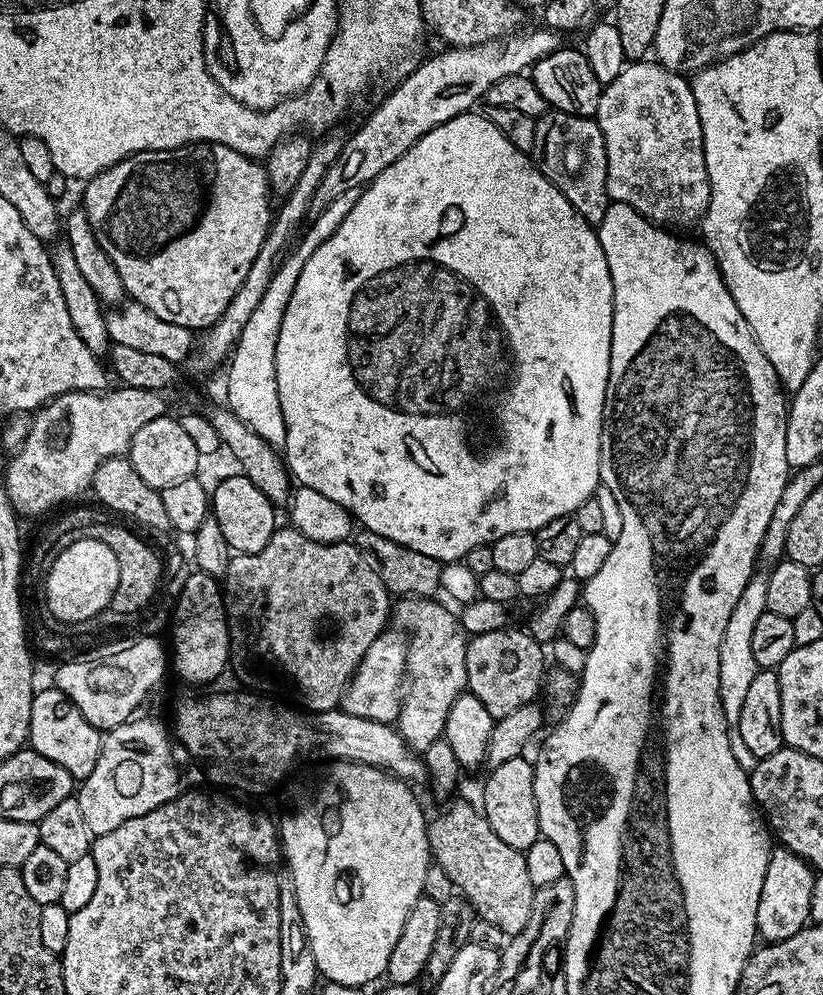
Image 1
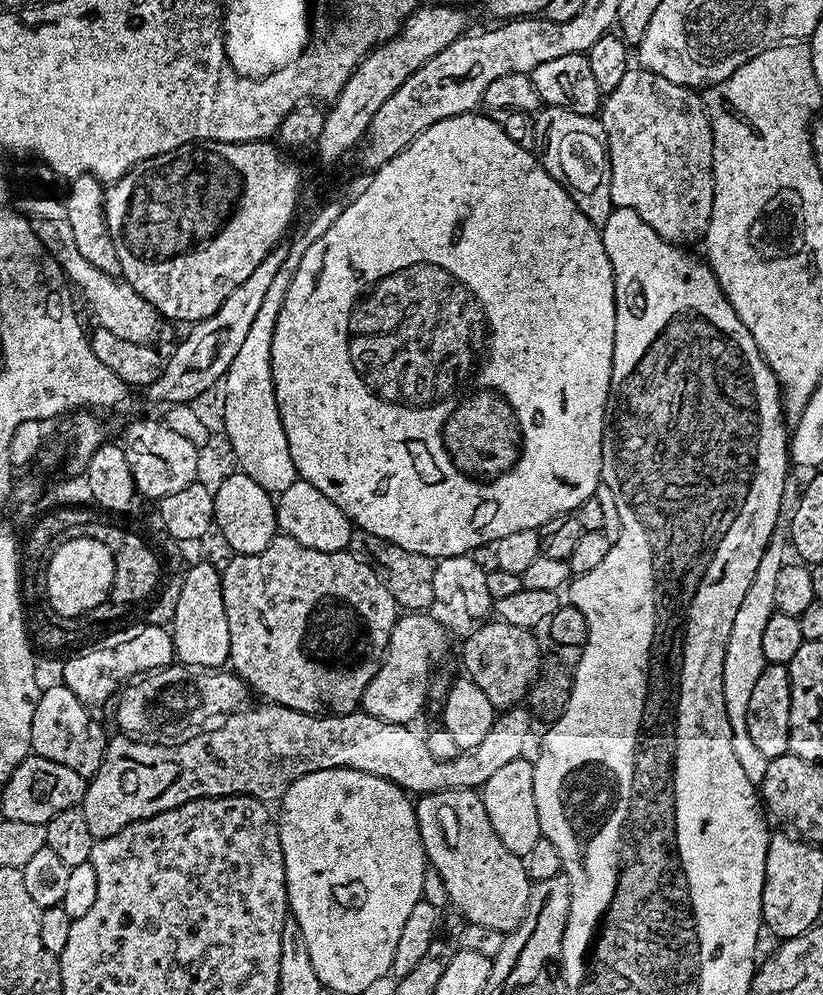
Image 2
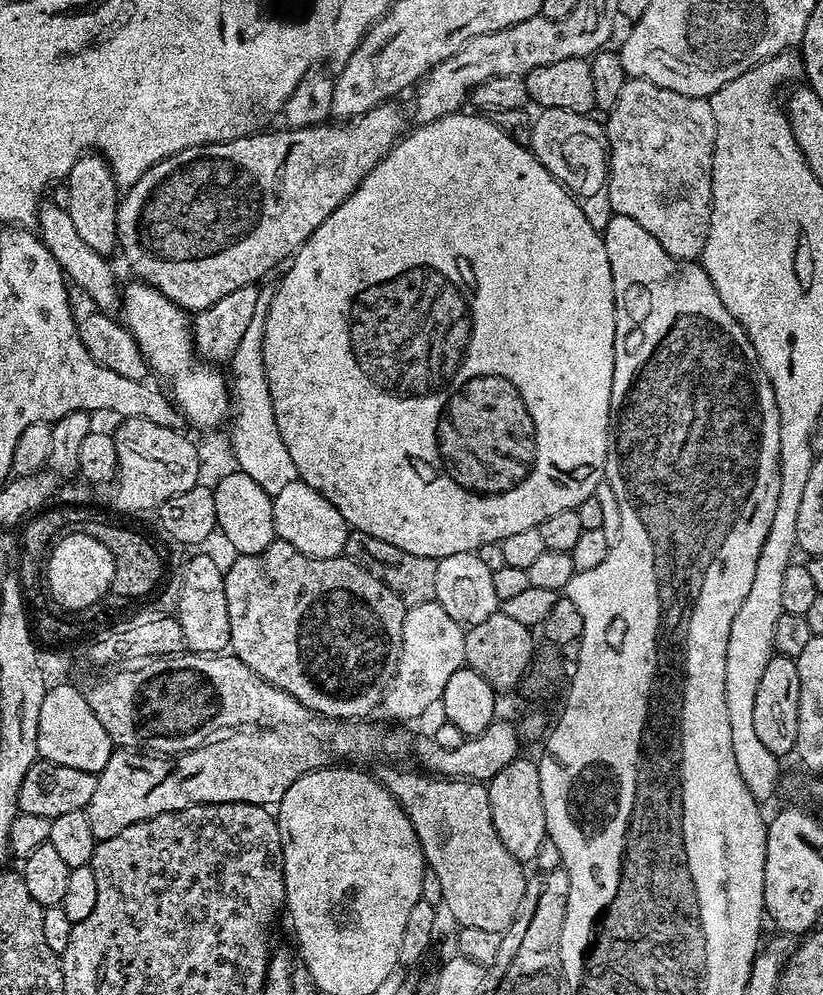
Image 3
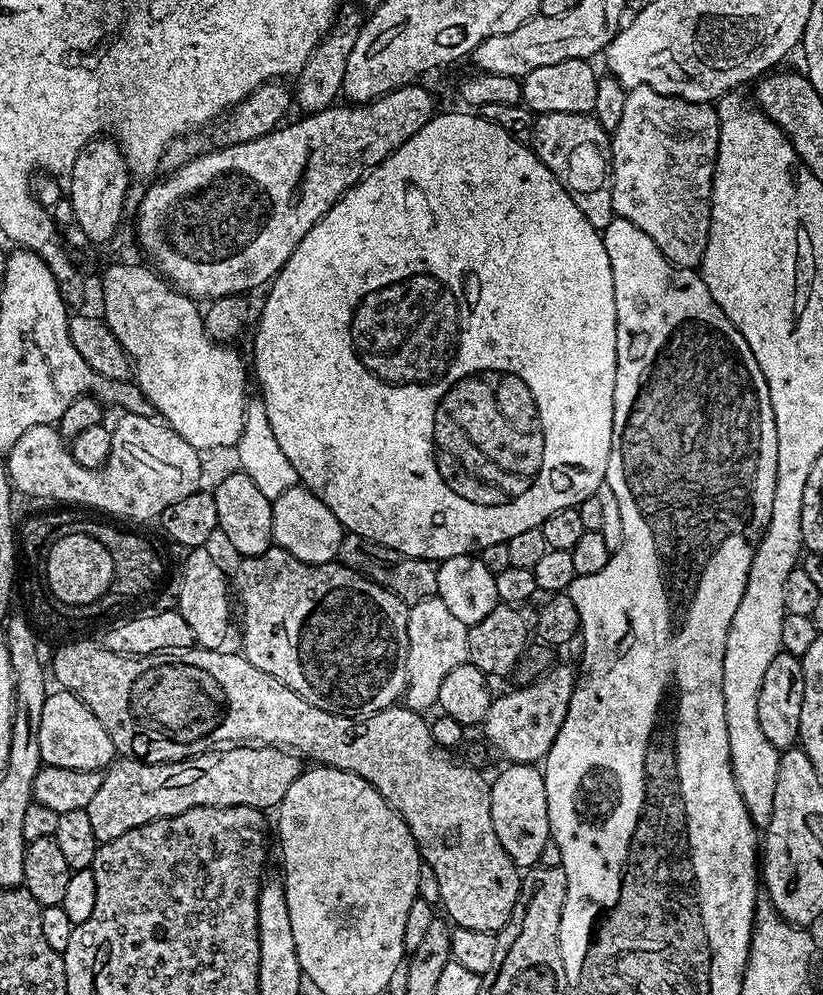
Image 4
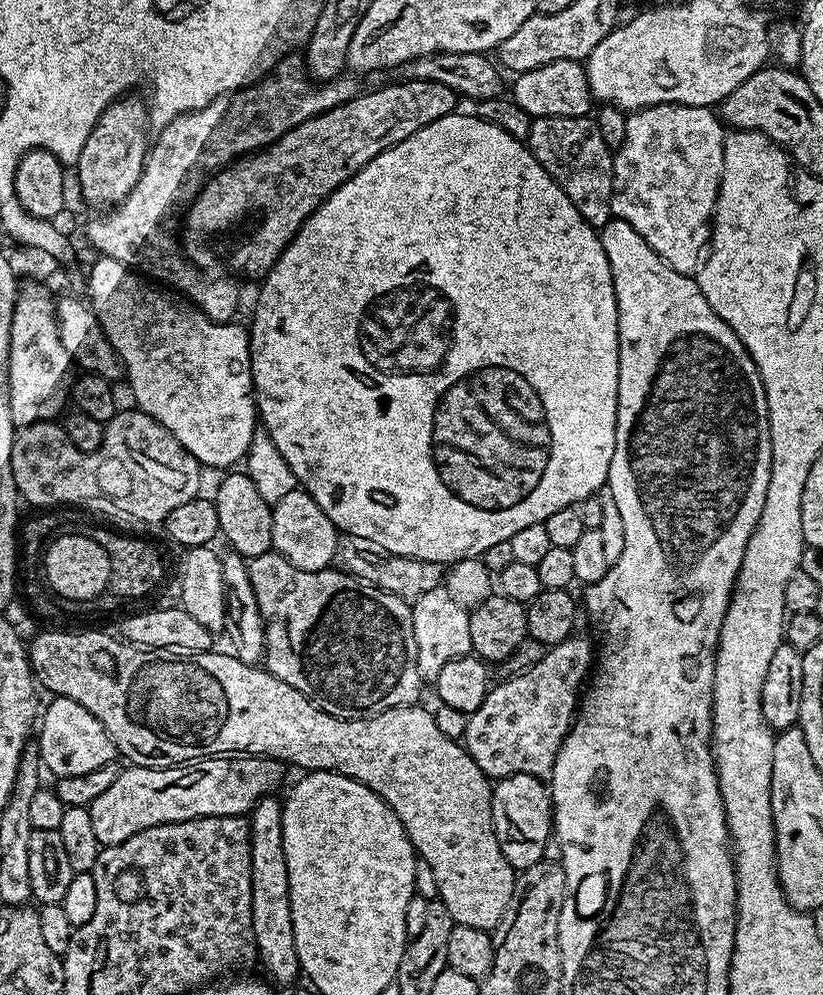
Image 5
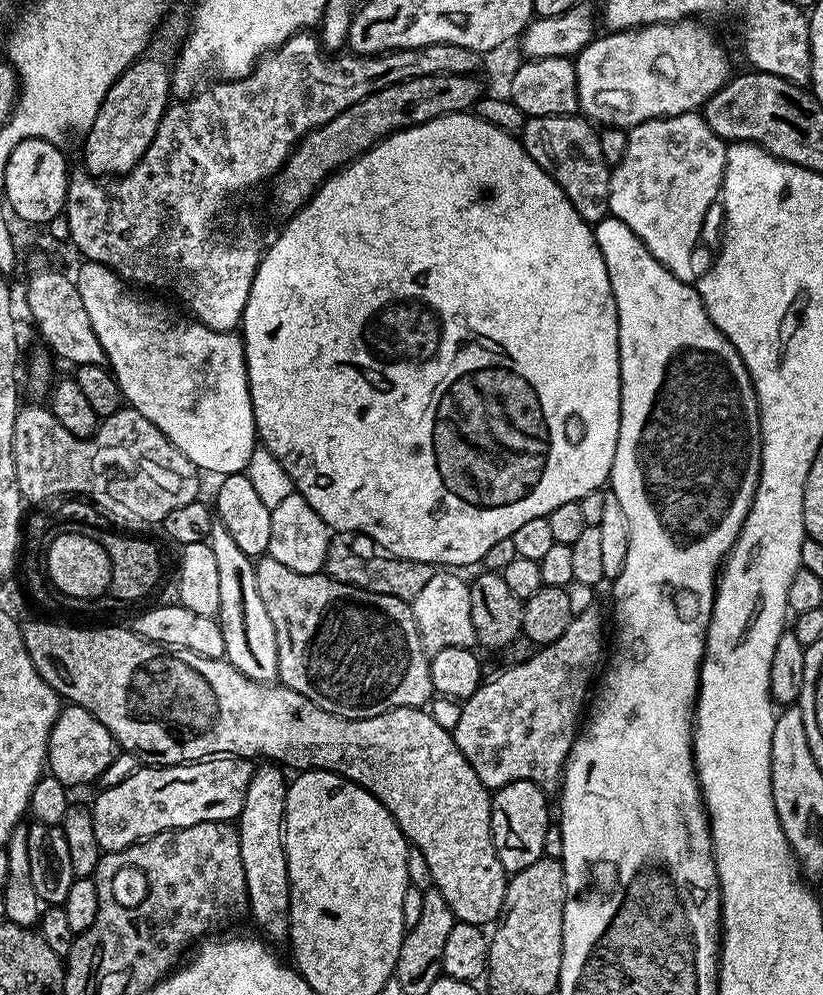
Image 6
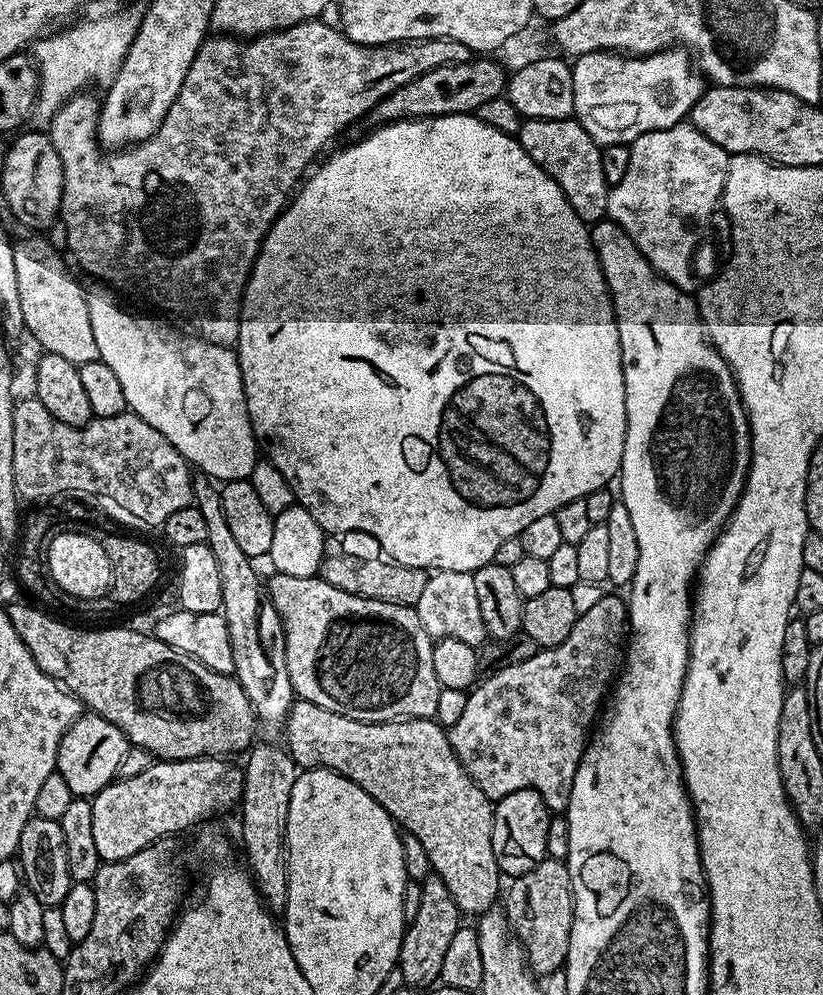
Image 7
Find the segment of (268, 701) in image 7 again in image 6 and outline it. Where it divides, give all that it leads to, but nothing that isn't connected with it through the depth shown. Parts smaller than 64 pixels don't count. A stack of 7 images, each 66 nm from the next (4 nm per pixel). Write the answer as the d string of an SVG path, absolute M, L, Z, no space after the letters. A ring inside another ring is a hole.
M218 522L213 523L206 541L210 550L214 550L214 559L218 565L219 601L216 621L220 623L222 630L222 642L224 643L223 659L230 661L242 674L246 674L251 680L272 682L277 679L275 655L263 656L252 649L252 640L248 637L248 604L244 599L250 596L249 589L256 582L256 565L253 557L242 554L230 538L230 530ZM248 588L248 592L246 589Z

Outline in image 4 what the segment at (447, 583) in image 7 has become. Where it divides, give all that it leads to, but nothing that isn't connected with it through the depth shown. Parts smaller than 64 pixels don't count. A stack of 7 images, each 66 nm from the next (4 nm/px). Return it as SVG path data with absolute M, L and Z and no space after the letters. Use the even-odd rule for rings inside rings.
M437 595L411 605L408 609L408 653L406 654L406 682L403 703L410 710L421 714L438 701L438 690L442 681L454 666L469 663L468 629L461 619L457 619L446 603Z

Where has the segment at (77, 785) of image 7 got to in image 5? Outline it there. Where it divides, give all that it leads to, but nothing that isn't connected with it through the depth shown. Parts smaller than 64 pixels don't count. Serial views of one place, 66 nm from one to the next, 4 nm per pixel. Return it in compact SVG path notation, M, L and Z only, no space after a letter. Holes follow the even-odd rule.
M57 696L49 701L48 709L45 712L43 709L38 720L38 747L40 763L47 771L49 768L53 772L53 777L90 774L114 760L117 751L110 734L106 734L102 722L98 722L98 718L94 718L86 706L78 706L78 702L65 696Z

